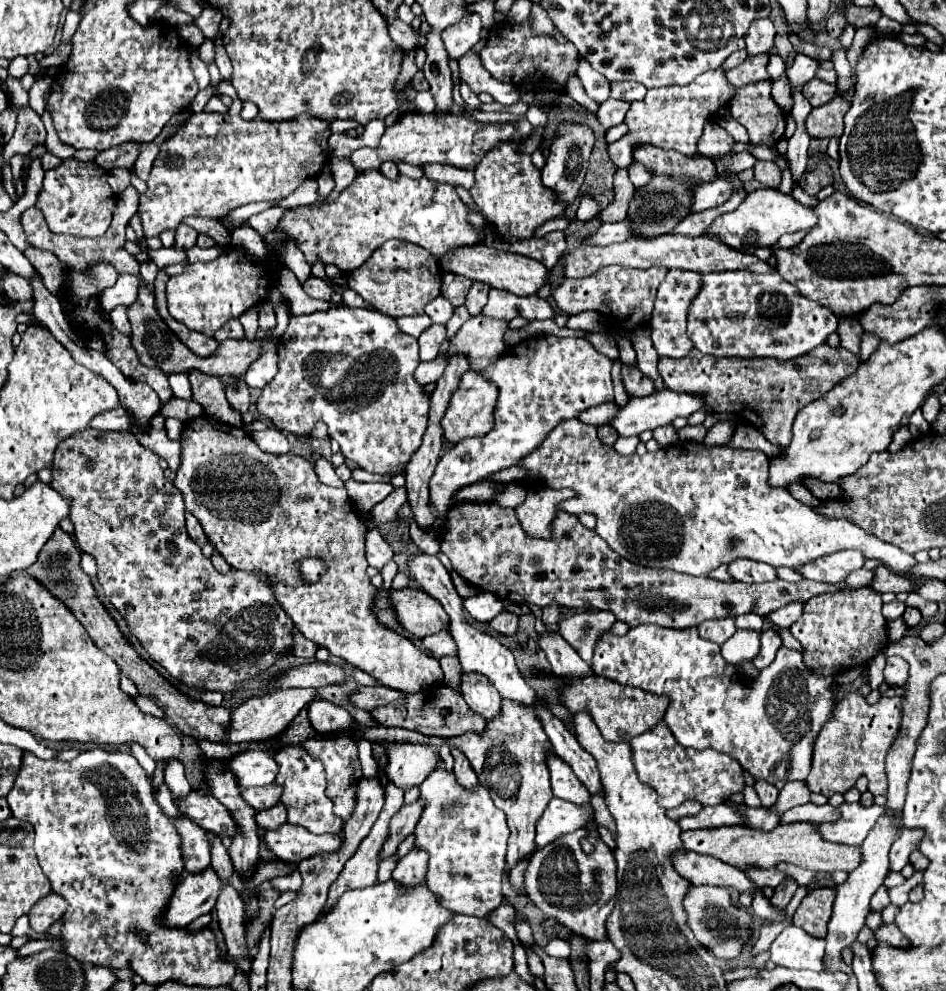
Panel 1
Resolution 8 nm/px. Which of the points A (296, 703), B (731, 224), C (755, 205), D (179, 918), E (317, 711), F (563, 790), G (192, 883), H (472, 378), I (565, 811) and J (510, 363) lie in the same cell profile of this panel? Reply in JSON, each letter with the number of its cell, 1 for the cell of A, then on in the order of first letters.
{"A":1,"B":2,"C":2,"D":3,"E":4,"F":5,"G":3,"H":6,"I":7,"J":8}

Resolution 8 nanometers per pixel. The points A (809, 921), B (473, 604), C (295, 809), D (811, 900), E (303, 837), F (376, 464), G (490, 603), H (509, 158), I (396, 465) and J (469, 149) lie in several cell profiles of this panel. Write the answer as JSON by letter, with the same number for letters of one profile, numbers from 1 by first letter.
{"A":1,"B":2,"C":3,"D":1,"E":4,"F":5,"G":2,"H":6,"I":5,"J":7}

